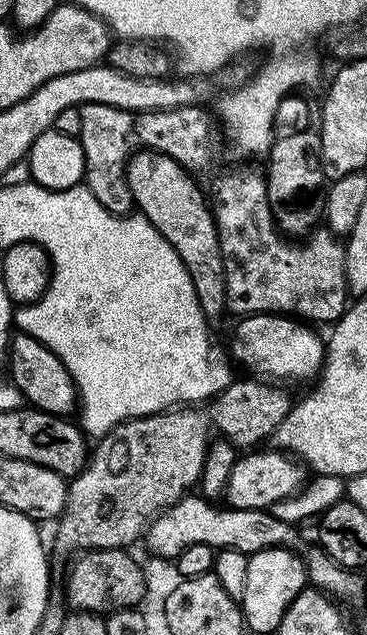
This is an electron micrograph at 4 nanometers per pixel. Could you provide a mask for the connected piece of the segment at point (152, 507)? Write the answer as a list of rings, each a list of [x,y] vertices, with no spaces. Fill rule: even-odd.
[[[170,408],[162,410],[160,414],[149,414],[145,418],[130,418],[127,422],[120,422],[110,434],[104,434],[100,440],[92,447],[89,461],[76,471],[75,477],[68,483],[69,491],[65,507],[61,513],[57,526],[57,539],[51,542],[51,550],[57,554],[76,555],[78,552],[86,550],[120,550],[129,548],[133,541],[140,539],[146,533],[147,527],[161,511],[166,510],[169,506],[175,505],[179,499],[186,497],[189,490],[198,485],[201,480],[201,473],[204,470],[204,460],[208,454],[211,434],[209,434],[209,418],[201,411],[201,408]]]

